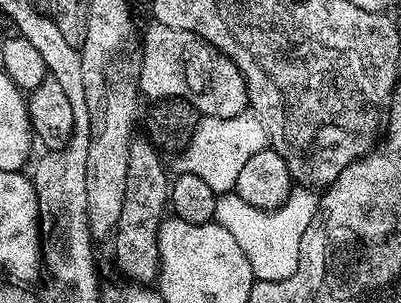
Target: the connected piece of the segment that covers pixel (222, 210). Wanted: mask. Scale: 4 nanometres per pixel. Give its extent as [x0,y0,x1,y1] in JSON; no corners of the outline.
[215,185,318,281]

